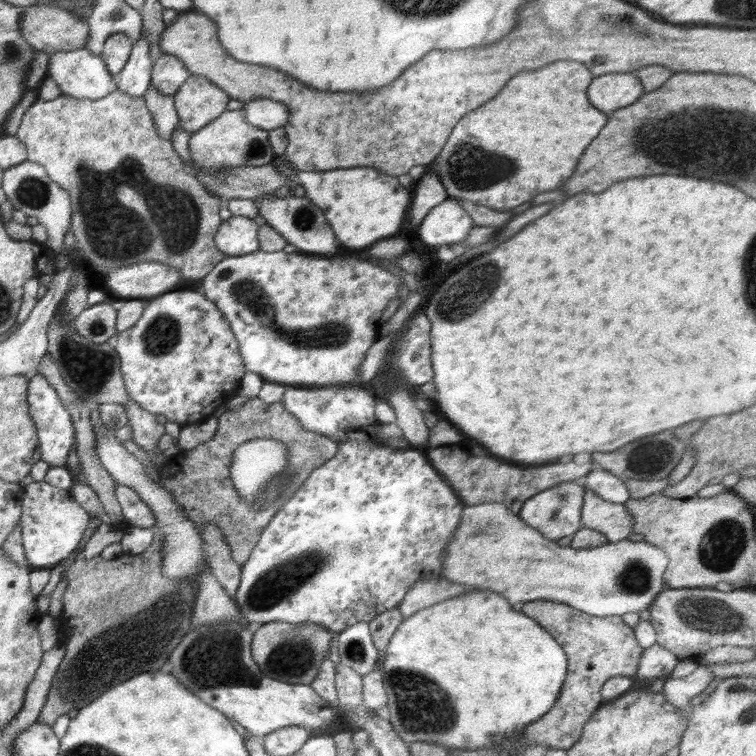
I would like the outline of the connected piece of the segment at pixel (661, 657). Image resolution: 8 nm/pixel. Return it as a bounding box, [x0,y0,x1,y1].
[634,643,679,682]

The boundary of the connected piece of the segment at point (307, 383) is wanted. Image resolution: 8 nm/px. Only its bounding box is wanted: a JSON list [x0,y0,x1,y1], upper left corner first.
[202,250,403,388]

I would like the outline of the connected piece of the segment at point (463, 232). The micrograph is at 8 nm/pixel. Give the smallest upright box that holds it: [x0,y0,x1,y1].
[418,197,474,247]

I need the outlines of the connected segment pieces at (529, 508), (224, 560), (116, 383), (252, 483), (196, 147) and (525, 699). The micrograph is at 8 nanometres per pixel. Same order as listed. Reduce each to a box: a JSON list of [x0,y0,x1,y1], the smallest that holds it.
[[517,477,586,541],[199,524,241,601],[47,314,129,406],[230,438,288,509],[188,110,276,176],[381,589,568,750]]

